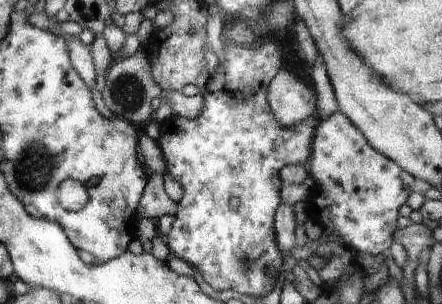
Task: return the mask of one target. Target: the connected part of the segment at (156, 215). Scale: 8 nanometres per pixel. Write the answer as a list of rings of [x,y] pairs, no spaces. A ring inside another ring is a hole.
[[[155,172],[149,173],[136,214],[142,218],[153,219],[156,222],[165,214],[175,216],[177,209],[178,204],[175,204],[165,192],[163,175],[155,174]]]

